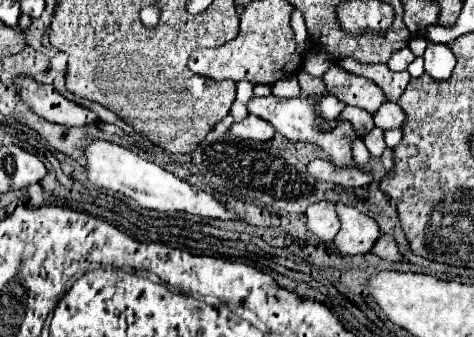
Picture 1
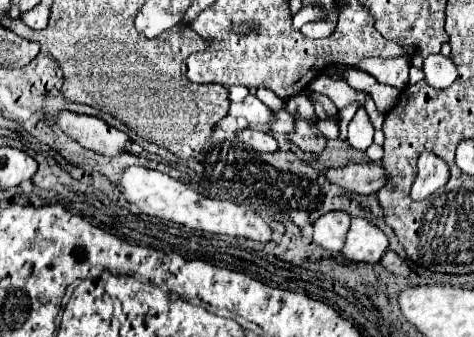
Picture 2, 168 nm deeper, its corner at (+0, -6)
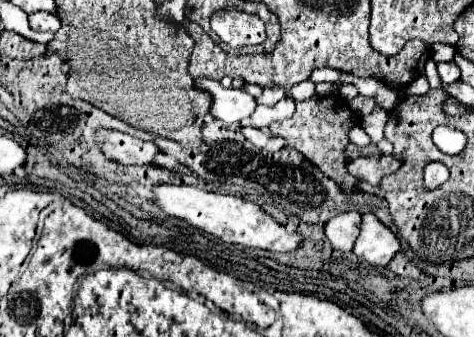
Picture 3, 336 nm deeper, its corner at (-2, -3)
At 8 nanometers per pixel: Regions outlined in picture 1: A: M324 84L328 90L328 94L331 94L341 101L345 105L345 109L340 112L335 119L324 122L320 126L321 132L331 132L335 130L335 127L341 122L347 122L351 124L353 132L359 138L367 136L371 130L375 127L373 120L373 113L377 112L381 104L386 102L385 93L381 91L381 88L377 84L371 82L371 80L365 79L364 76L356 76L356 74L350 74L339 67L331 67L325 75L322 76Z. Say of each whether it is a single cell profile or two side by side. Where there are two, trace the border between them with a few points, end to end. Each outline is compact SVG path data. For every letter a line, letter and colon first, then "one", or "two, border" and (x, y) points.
A: two, border (345, 105), (364, 108), (371, 114)

